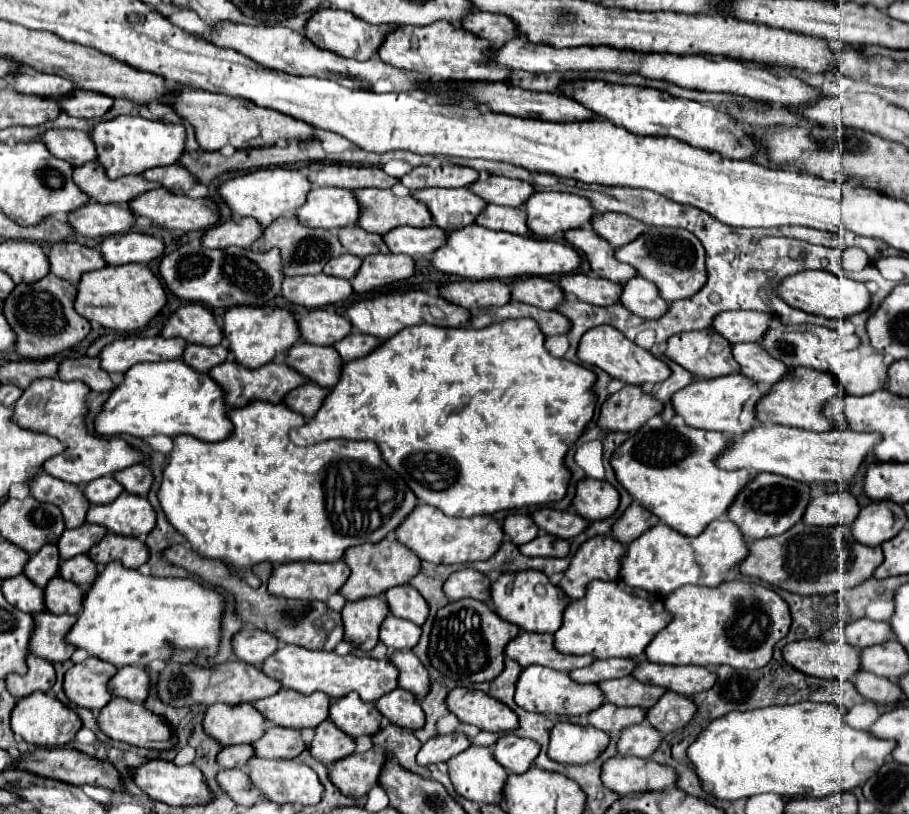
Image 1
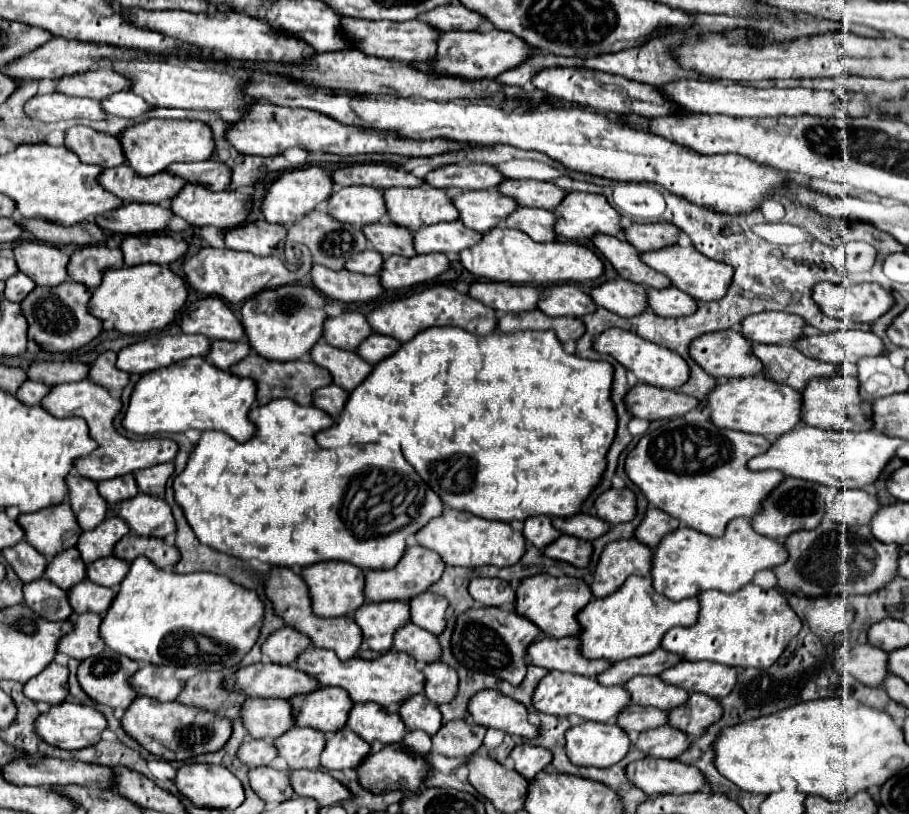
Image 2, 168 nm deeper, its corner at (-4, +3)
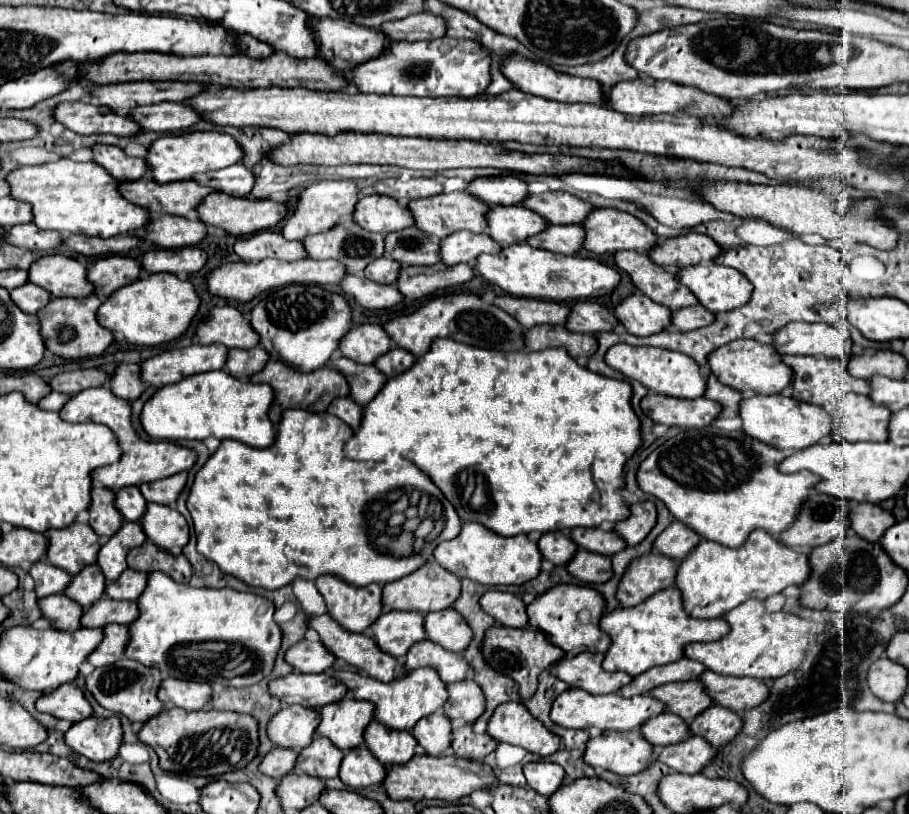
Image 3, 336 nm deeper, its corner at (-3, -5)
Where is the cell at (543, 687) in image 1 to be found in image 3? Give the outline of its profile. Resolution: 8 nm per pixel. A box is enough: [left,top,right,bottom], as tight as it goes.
[550,689,666,731]

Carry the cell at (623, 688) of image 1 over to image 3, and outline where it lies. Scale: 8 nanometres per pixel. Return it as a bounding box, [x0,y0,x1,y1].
[650,681,714,721]

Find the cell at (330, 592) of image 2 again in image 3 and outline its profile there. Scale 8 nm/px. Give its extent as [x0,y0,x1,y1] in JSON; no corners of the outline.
[316,575,382,633]

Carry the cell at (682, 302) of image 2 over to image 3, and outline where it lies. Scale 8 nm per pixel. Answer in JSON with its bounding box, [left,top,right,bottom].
[672,305,716,331]

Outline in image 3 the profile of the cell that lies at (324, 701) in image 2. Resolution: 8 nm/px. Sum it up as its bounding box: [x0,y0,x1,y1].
[318,699,374,751]

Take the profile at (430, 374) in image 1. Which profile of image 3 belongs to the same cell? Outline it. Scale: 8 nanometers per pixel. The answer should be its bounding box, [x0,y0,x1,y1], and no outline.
[346,339,642,535]

